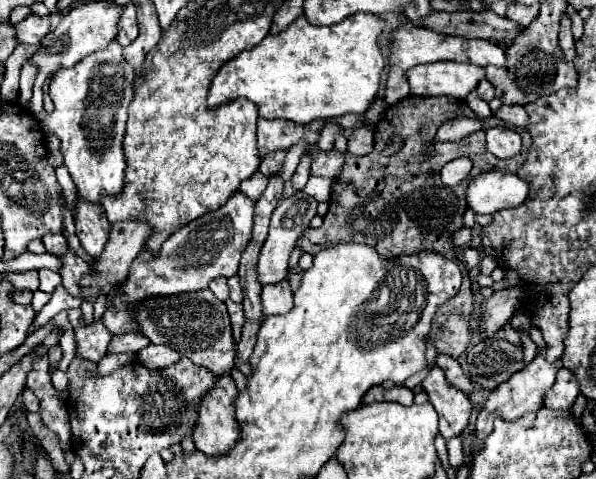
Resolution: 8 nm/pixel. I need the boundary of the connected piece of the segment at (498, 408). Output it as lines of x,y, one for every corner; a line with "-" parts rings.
545,350
541,354
537,354
519,374
513,374
513,378
509,378
509,382
503,382
497,390
491,392
489,400
485,402
483,410
479,412
477,416
477,442
475,442
475,452
479,450
479,446
483,444
485,436
489,434
491,430
491,424
495,418
521,418
523,414
527,412
535,412
543,406
543,398
545,394
553,388
553,382
555,382
555,376
557,376
557,370
561,368
561,360
555,360
555,362
549,362
545,358

